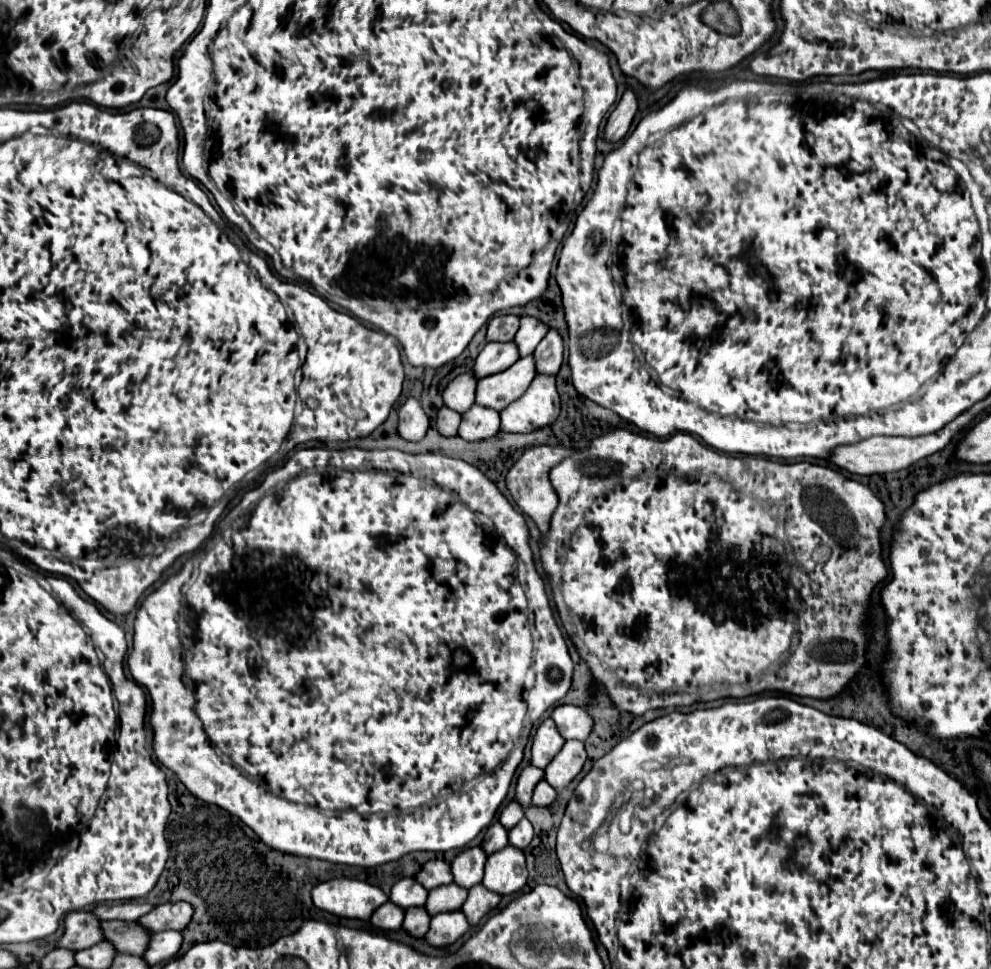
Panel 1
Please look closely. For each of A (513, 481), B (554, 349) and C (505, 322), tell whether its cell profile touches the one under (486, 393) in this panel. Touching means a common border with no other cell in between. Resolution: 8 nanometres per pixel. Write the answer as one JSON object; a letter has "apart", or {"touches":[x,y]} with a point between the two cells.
{"A":"apart","B":{"touches":[535,363]},"C":"apart"}

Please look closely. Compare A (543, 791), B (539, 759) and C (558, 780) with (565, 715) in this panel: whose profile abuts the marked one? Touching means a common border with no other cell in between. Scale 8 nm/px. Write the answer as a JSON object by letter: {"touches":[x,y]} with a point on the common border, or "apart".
{"A":"apart","B":{"touches":[557,729]},"C":{"touches":[575,740]}}

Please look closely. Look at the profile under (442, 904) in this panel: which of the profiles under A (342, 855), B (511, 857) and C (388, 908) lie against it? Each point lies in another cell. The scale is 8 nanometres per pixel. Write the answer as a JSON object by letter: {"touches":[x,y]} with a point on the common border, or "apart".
{"A":"apart","B":"apart","C":"apart"}

